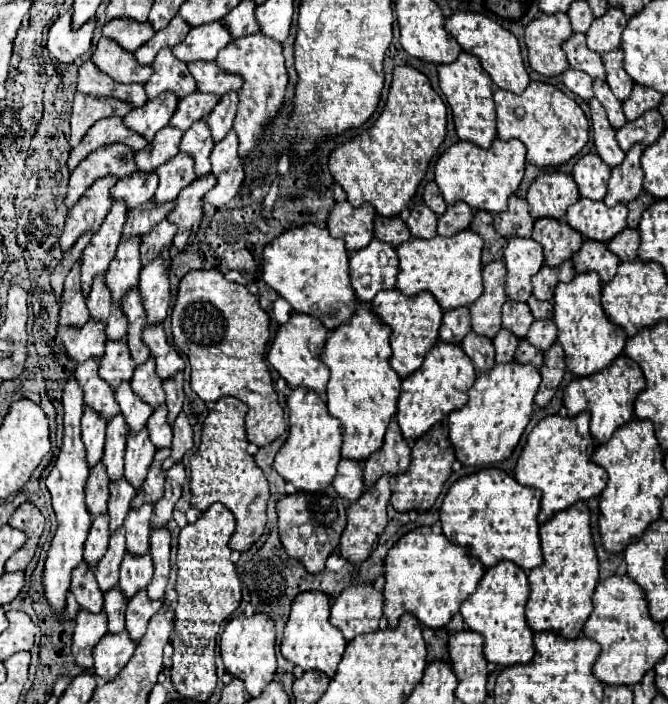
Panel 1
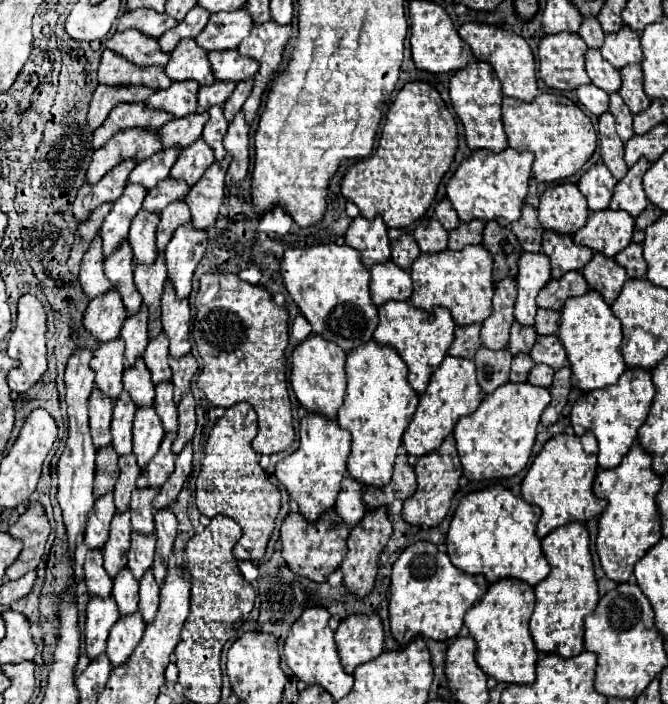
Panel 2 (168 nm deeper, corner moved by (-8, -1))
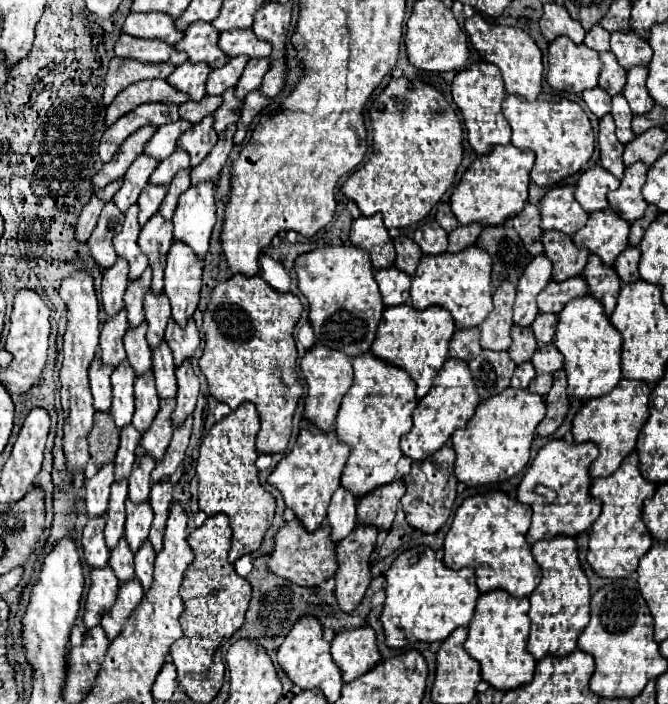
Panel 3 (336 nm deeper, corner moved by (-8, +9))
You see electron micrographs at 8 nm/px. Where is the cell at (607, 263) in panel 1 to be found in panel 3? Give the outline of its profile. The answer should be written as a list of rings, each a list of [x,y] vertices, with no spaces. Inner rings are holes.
[[[590,254],[588,264],[584,268],[584,278],[588,282],[590,294],[604,304],[604,310],[610,316],[614,306],[616,306],[618,292],[620,292],[620,286],[622,286],[614,266],[608,266],[596,254]]]

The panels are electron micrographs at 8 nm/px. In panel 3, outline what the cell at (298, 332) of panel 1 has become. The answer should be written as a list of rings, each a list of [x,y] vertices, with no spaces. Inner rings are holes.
[[[316,344],[310,350],[306,350],[306,356],[300,362],[300,370],[302,370],[302,376],[308,386],[306,398],[304,398],[304,414],[320,430],[328,432],[334,428],[338,406],[340,406],[344,394],[348,392],[348,388],[352,386],[352,362],[344,352]]]

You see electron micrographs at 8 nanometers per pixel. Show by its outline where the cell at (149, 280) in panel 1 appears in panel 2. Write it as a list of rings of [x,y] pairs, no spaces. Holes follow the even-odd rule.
[[[192,222],[180,226],[166,246],[166,268],[180,298],[188,298],[192,276],[208,248],[208,232],[198,230]]]

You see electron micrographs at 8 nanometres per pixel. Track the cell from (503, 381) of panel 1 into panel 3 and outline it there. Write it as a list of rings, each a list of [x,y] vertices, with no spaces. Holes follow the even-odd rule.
[[[508,386],[502,394],[480,402],[466,428],[458,428],[452,434],[452,446],[456,450],[456,478],[468,486],[484,486],[510,480],[528,464],[530,444],[534,440],[536,426],[544,418],[544,414],[544,398],[532,394],[528,388]]]

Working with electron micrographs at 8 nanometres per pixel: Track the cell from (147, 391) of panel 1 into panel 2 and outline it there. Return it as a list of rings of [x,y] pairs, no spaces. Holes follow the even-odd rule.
[[[160,332],[156,338],[148,340],[148,346],[144,352],[144,362],[152,374],[154,384],[172,378],[172,372],[168,366],[168,336],[164,332]]]

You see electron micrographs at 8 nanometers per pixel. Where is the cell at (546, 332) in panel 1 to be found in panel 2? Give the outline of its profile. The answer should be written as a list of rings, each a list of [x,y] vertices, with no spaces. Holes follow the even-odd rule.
[[[538,336],[532,352],[530,352],[532,360],[536,364],[546,364],[550,366],[554,372],[560,370],[566,364],[566,352],[558,340],[558,336]]]

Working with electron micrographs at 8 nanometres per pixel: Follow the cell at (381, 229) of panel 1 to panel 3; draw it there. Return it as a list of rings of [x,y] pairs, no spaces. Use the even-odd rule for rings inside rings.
[[[398,236],[392,240],[394,242],[394,248],[396,248],[396,260],[394,260],[394,266],[410,276],[414,276],[414,270],[416,270],[416,264],[418,260],[422,258],[422,250],[420,246],[416,246],[416,242],[412,242],[412,238],[408,236]]]

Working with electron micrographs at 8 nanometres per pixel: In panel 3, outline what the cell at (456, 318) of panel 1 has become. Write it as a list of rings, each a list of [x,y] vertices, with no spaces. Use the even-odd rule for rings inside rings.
[[[472,326],[472,330],[456,330],[450,340],[450,356],[460,360],[472,360],[480,354],[480,328]]]

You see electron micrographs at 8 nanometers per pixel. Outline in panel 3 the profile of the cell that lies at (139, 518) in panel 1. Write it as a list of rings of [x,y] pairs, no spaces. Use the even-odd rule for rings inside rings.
[[[150,456],[138,458],[134,462],[134,470],[128,478],[128,486],[130,486],[130,500],[136,504],[144,504],[150,498],[150,488],[152,488],[152,480],[150,480],[150,472],[154,470],[156,460],[152,460]]]

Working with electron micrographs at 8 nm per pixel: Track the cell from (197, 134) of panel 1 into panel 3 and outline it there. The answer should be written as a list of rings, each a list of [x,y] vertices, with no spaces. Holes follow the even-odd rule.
[[[228,88],[224,94],[222,94],[224,102],[220,104],[220,108],[212,114],[214,116],[214,130],[218,134],[222,134],[230,124],[236,124],[238,118],[240,118],[240,106],[242,102],[234,98],[234,88]]]

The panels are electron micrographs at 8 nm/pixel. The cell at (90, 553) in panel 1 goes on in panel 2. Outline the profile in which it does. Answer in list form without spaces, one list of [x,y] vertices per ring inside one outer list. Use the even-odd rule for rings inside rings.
[[[112,494],[100,496],[94,506],[92,512],[88,514],[88,524],[86,524],[86,544],[90,548],[102,548],[104,542],[108,540],[108,528],[110,528],[110,520],[114,516],[116,508],[112,502]]]

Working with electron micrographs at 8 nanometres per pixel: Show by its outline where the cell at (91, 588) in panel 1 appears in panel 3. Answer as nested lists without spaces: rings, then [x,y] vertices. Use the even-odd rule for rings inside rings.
[[[104,518],[88,520],[82,534],[82,550],[84,550],[84,560],[90,568],[108,566],[110,550],[104,544]]]

